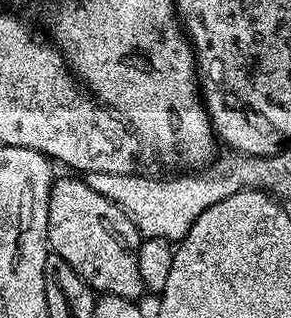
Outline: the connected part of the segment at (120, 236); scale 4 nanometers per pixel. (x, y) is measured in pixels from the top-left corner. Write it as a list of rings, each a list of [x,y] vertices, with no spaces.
[[[71,174],[54,181],[51,186],[51,197],[47,206],[47,246],[54,255],[65,258],[83,281],[96,293],[109,296],[120,296],[126,300],[138,301],[145,289],[141,282],[141,270],[137,270],[137,254],[141,237],[137,226],[109,198],[97,194],[87,185],[86,179],[76,178]]]

